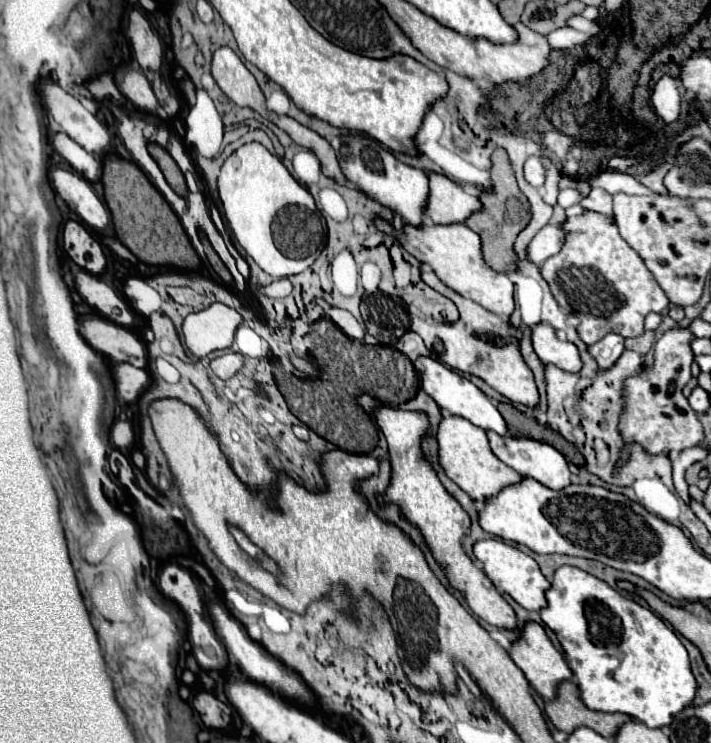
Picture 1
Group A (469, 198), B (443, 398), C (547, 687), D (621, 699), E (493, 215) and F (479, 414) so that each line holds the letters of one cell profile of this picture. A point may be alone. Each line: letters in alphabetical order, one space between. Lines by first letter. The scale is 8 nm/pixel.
A
B F
C
D
E

